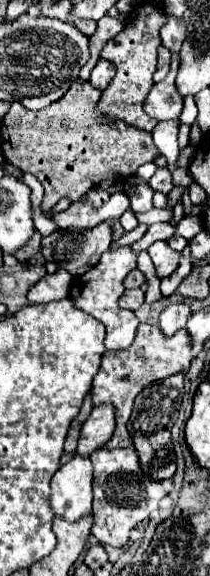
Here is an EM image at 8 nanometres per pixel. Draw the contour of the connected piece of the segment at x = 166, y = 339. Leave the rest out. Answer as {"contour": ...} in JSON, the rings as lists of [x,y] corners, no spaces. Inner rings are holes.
{"contour":[[[140,324],[136,338],[130,348],[126,350],[116,350],[116,352],[106,352],[102,356],[102,364],[98,374],[94,376],[92,384],[92,400],[94,406],[100,404],[112,404],[116,410],[116,430],[112,440],[108,442],[106,448],[124,448],[132,446],[132,436],[126,428],[130,416],[132,416],[132,406],[134,398],[150,384],[156,380],[162,380],[166,376],[172,376],[180,370],[186,370],[190,366],[190,360],[194,358],[192,354],[192,338],[188,336],[188,330],[182,328],[174,336],[166,336],[160,326],[150,326],[150,324]]]}

